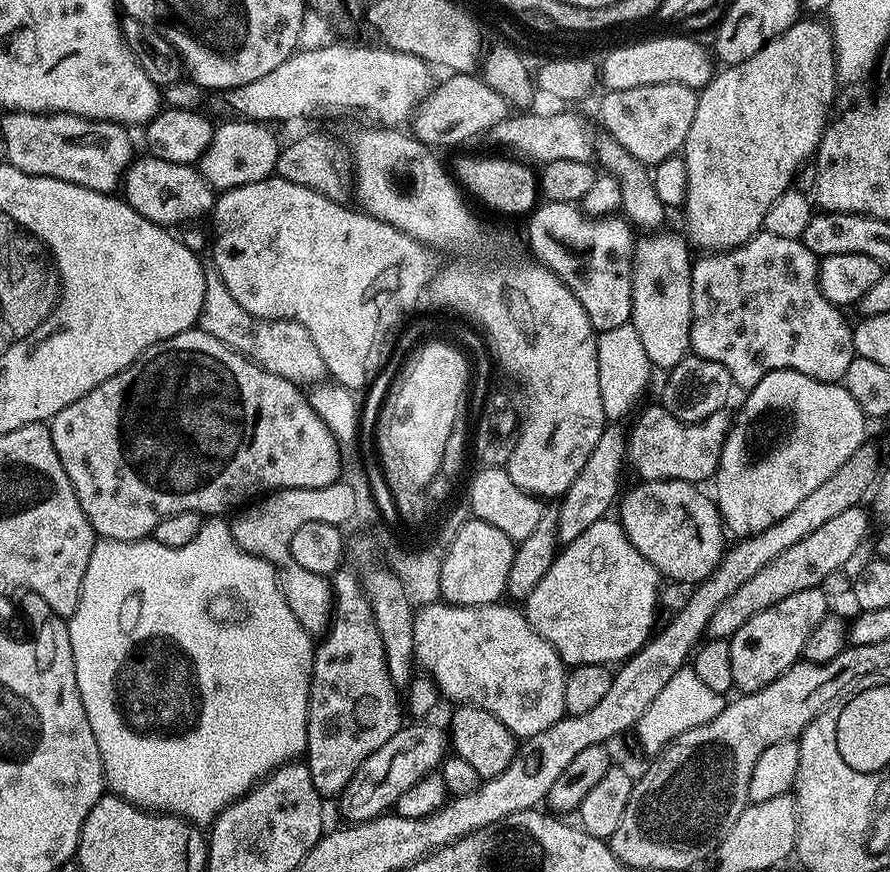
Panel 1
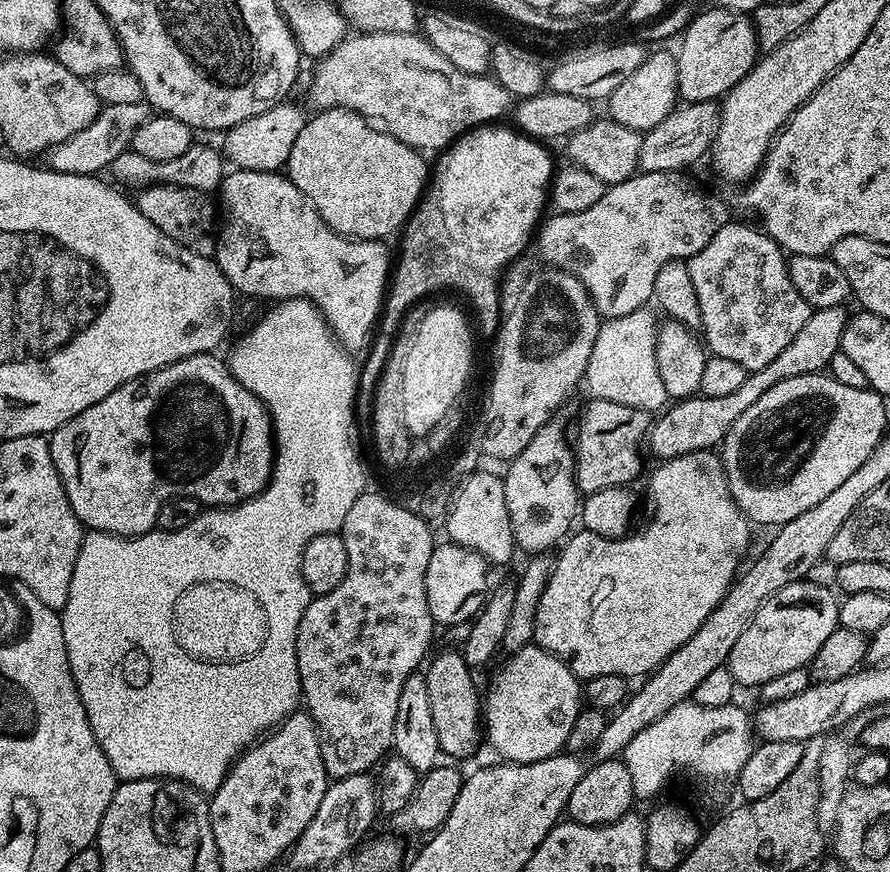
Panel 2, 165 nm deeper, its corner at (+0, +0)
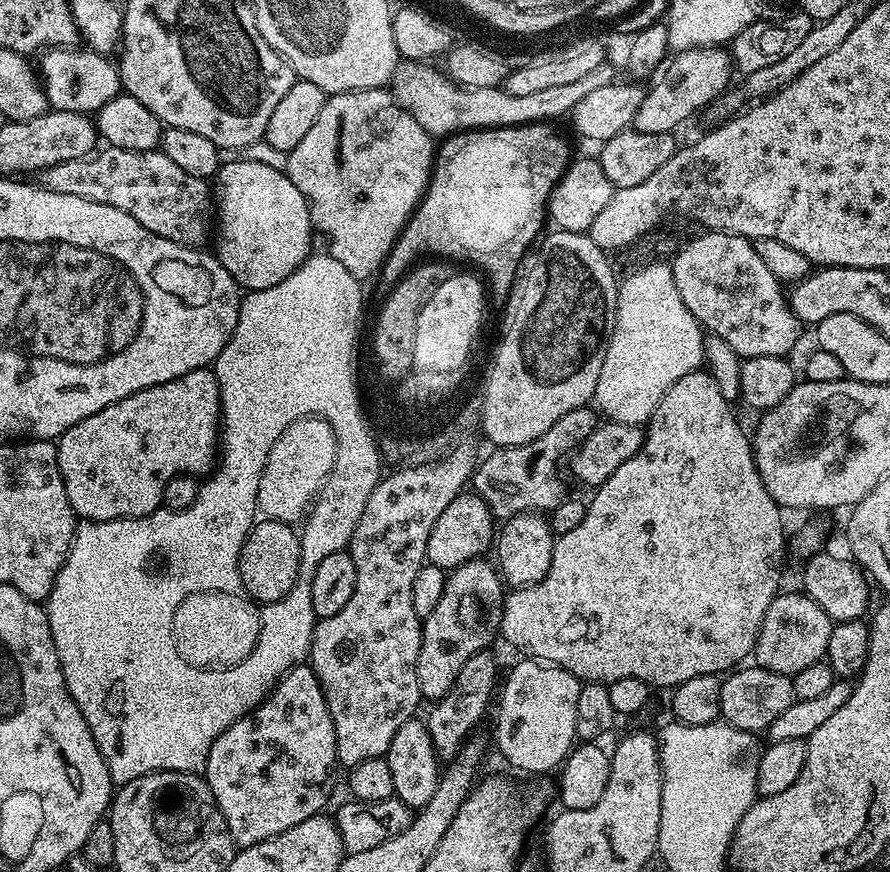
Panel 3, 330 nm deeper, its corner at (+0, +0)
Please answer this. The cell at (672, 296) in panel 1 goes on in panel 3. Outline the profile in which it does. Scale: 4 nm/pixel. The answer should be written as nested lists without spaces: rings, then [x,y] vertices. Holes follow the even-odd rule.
[[[697,370],[690,374],[682,374],[682,378],[678,378],[678,382],[674,382],[674,386],[670,386],[670,390],[666,390],[666,394],[662,398],[662,402],[658,402],[658,406],[654,410],[651,420],[646,425],[644,441],[638,450],[638,454],[634,454],[634,458],[630,458],[630,462],[622,462],[622,466],[618,466],[618,470],[614,470],[614,474],[610,474],[610,478],[606,478],[606,482],[602,482],[599,488],[591,493],[592,501],[587,501],[584,509],[584,517],[582,522],[575,530],[570,530],[570,534],[562,534],[556,536],[552,546],[552,557],[550,558],[550,570],[546,574],[546,578],[542,578],[540,584],[531,584],[525,588],[512,588],[504,597],[504,613],[502,614],[502,622],[500,623],[500,636],[512,648],[524,652],[525,657],[539,660],[545,664],[554,664],[557,668],[564,668],[570,674],[574,674],[577,680],[581,682],[591,682],[593,684],[613,684],[618,678],[642,678],[642,682],[646,682],[653,689],[665,688],[671,690],[677,684],[686,682],[686,678],[698,678],[698,674],[728,674],[737,666],[743,665],[744,660],[753,655],[756,647],[756,639],[758,638],[758,630],[762,618],[766,614],[766,610],[770,606],[770,602],[774,602],[774,598],[781,591],[780,571],[784,568],[784,520],[780,505],[774,502],[774,498],[770,498],[770,494],[766,490],[766,486],[762,486],[762,480],[756,469],[756,463],[752,457],[752,442],[749,433],[744,433],[740,429],[740,424],[736,421],[736,416],[732,413],[733,405],[726,399],[722,398],[722,390],[718,390],[718,382],[714,382],[714,378],[706,370]]]

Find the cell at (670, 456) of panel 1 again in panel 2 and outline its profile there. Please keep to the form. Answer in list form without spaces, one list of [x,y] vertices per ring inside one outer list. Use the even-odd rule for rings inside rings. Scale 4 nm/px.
[[[595,398],[589,399],[587,401],[589,404],[585,406],[584,409],[581,410],[580,412],[580,421],[577,422],[576,424],[576,440],[574,436],[574,455],[576,457],[576,487],[579,489],[581,493],[587,494],[589,492],[597,492],[598,490],[606,490],[607,488],[623,488],[625,486],[632,486],[635,485],[635,480],[639,478],[640,476],[640,471],[643,470],[644,468],[644,460],[642,457],[640,457],[640,448],[642,452],[642,445],[645,443],[646,437],[648,435],[648,426],[650,423],[650,416],[649,413],[643,412],[642,410],[638,410],[637,408],[631,408],[630,406],[622,406],[618,402],[606,402],[605,400],[597,400]]]

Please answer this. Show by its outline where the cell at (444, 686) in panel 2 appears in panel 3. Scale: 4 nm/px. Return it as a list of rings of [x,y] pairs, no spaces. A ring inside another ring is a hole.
[[[484,558],[471,560],[451,569],[444,582],[442,598],[438,598],[438,606],[423,617],[418,686],[425,701],[441,700],[446,690],[454,686],[454,678],[458,678],[458,670],[462,670],[470,654],[491,649],[492,639],[500,636],[506,584],[499,571],[486,561]]]

